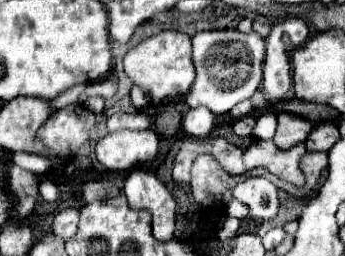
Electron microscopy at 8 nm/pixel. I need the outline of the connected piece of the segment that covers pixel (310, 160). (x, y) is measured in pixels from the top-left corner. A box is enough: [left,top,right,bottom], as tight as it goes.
[302,153,328,197]

